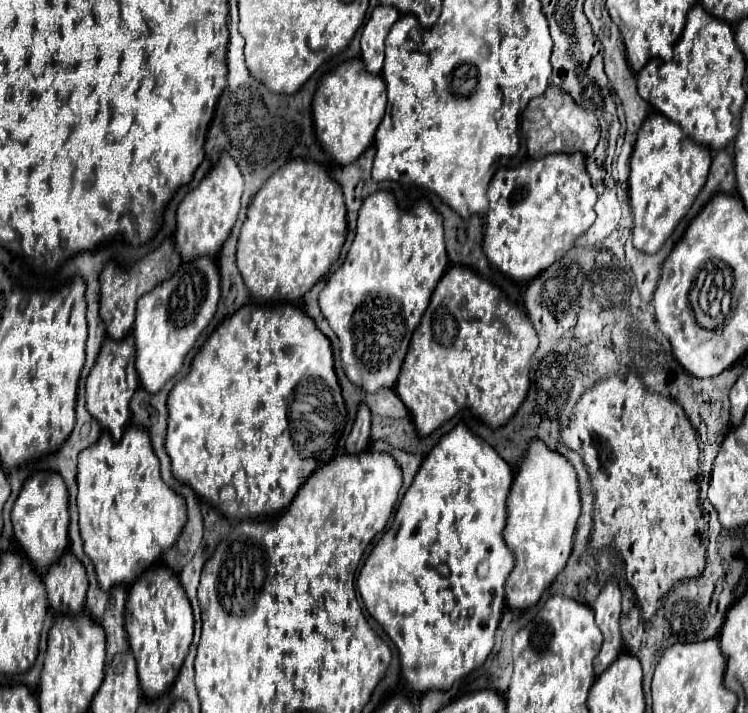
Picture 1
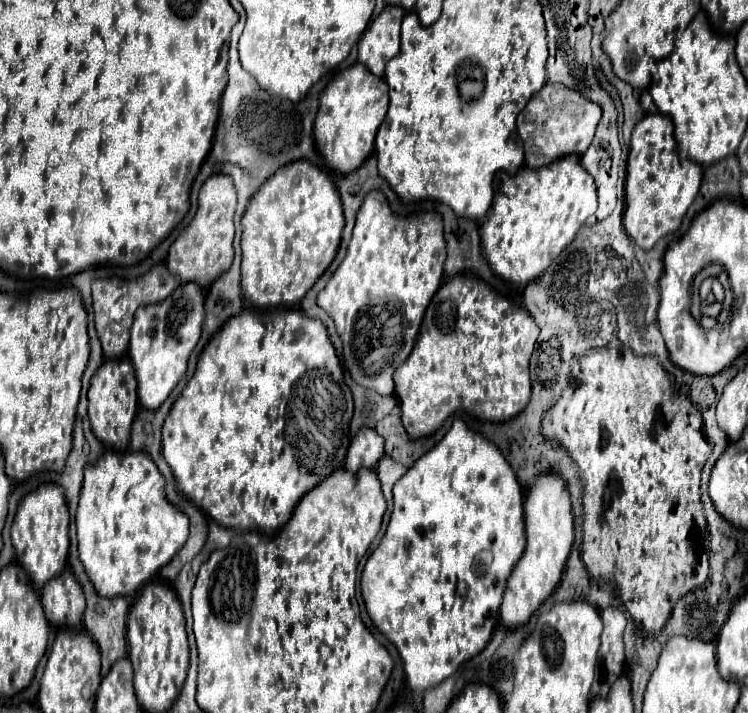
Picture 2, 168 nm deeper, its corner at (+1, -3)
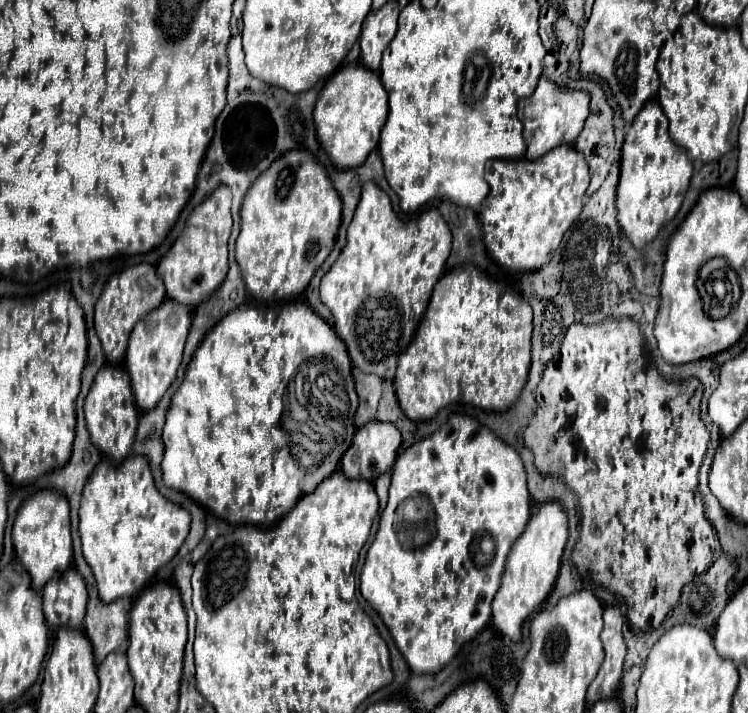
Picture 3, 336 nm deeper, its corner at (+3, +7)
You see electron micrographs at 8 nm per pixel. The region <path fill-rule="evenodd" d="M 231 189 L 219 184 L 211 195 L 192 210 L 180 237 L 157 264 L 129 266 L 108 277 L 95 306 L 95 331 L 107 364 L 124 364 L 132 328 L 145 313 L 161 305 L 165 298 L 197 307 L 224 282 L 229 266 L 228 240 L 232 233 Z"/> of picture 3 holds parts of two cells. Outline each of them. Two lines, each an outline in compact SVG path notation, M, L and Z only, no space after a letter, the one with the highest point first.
M219 184L213 189L213 193L207 195L192 210L180 237L157 262L157 272L164 280L167 298L195 308L224 282L229 270L228 240L233 225L230 214L232 197L231 189L227 185Z
M143 262L110 275L101 294L95 306L95 331L107 364L124 364L132 328L145 313L161 305L167 298L164 280L159 277L155 264Z

